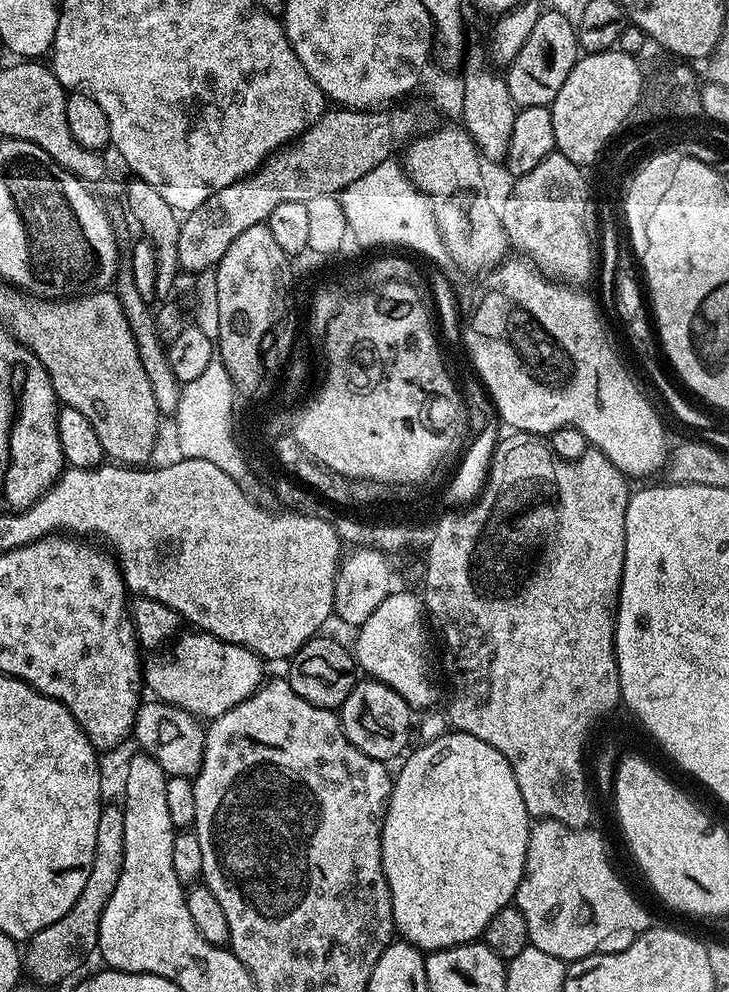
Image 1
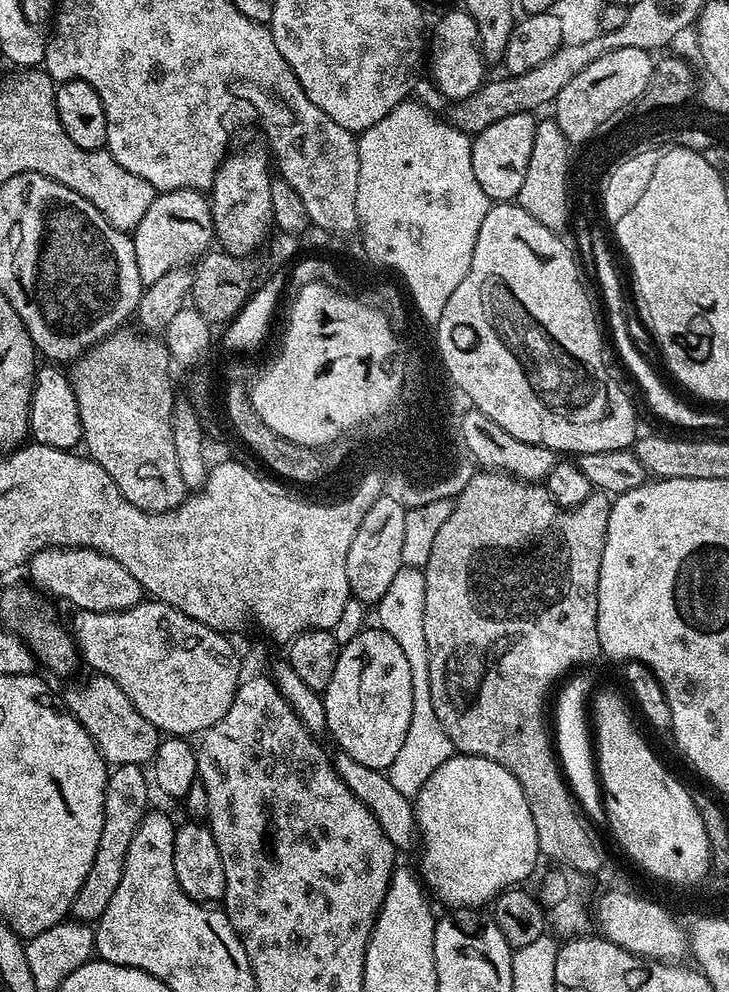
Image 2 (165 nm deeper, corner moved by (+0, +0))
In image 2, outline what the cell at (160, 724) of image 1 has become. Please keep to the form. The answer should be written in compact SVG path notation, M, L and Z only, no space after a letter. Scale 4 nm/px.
M99 674L89 677L89 680L82 681L80 685L72 684L65 690L64 700L62 696L63 707L76 717L90 738L94 738L105 764L147 765L160 745L160 729L146 722L146 718L134 710L134 702L130 702L130 698L126 698L126 694L122 694L120 687L110 678Z

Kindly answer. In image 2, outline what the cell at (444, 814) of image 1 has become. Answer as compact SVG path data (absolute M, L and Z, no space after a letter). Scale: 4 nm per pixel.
M453 754L430 774L426 786L414 798L414 807L422 845L419 875L425 889L435 899L437 896L442 903L449 904L449 909L480 910L485 907L483 904L491 905L501 892L523 885L523 880L535 870L536 860L541 859L534 818L530 818L530 806L522 786L518 786L518 778L490 758Z

